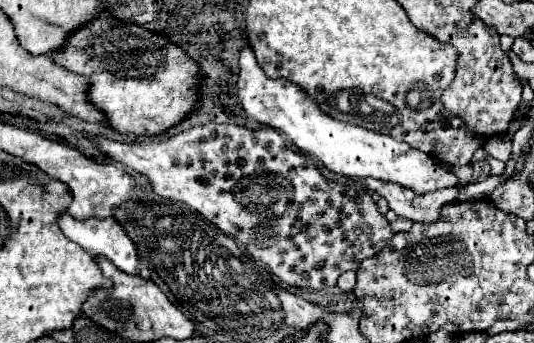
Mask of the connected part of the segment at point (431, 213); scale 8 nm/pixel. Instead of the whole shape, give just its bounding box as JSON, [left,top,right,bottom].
[356,179,458,221]

